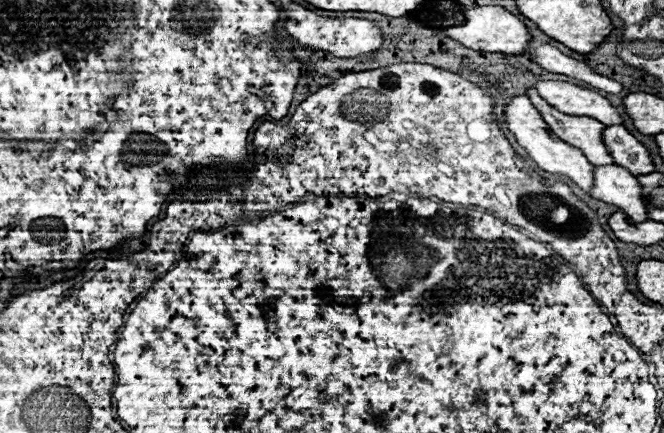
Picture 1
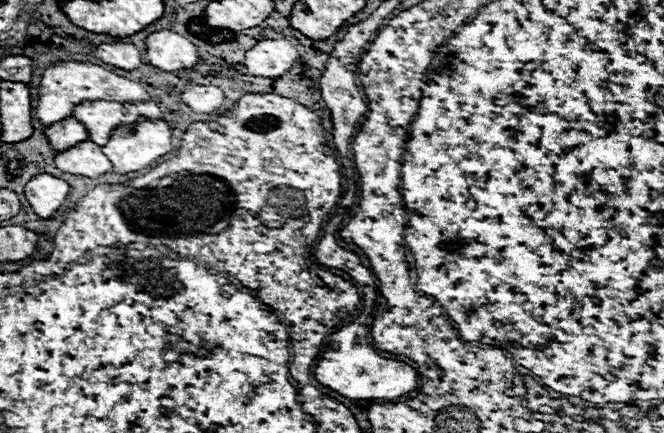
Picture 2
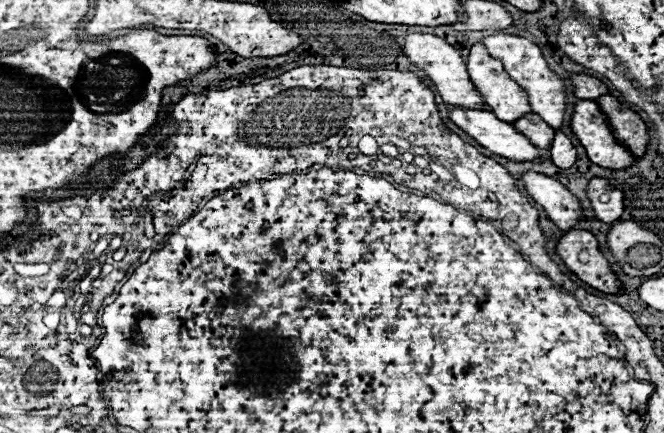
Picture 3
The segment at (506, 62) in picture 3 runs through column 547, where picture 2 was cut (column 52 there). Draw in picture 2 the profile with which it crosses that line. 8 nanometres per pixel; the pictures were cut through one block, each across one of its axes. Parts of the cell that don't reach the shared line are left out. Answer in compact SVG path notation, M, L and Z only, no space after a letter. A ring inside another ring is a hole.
M56 62L56 64L50 64L42 72L40 88L38 88L36 116L44 124L52 124L52 122L68 118L72 106L82 102L82 100L138 102L138 100L150 100L150 96L140 84L136 84L124 76L118 76L112 70L106 70L98 64L90 64L90 62Z

